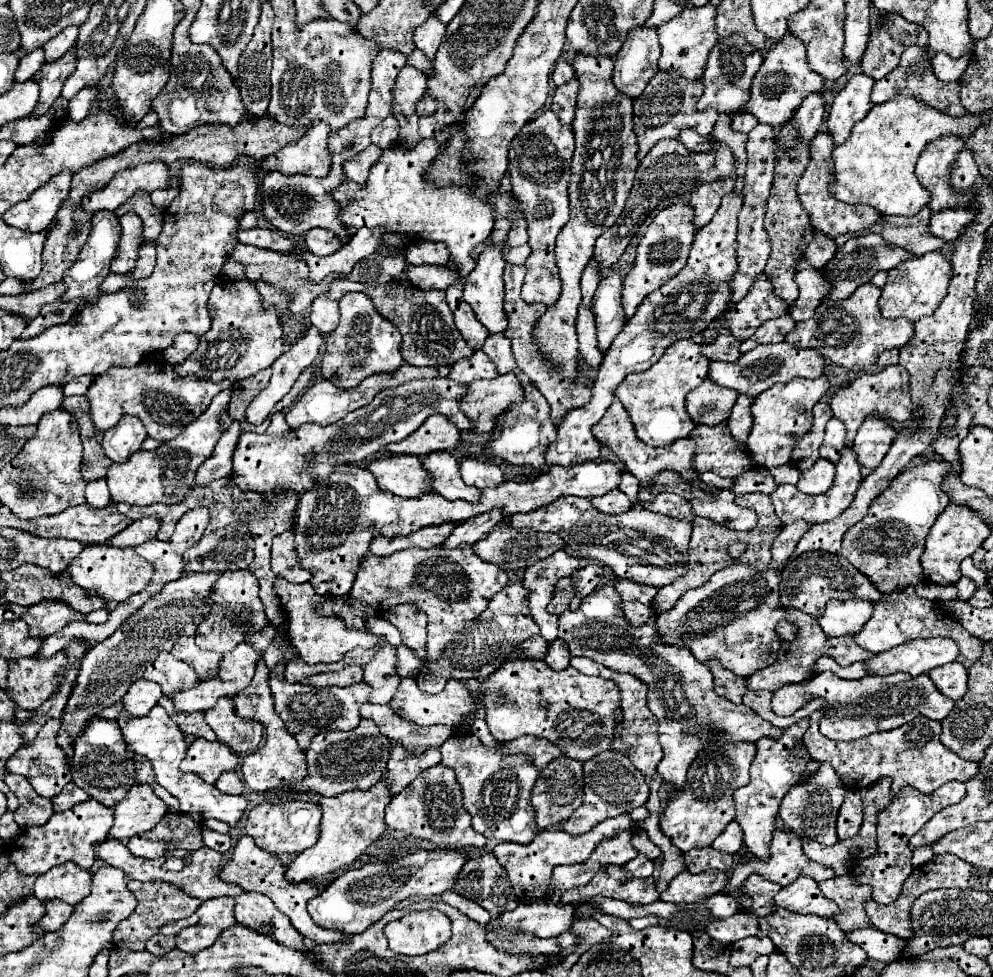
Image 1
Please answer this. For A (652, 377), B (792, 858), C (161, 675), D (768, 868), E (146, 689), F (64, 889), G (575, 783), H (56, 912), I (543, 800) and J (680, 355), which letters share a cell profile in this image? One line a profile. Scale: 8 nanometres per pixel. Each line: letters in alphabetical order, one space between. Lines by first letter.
A J
B D
C
E
F
G I
H

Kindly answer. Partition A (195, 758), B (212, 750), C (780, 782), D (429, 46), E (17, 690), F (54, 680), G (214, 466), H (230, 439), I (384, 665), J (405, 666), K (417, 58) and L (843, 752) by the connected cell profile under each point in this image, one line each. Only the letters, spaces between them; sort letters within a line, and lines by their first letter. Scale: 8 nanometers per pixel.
A B
C
D
E F
G H
I
J
K
L

